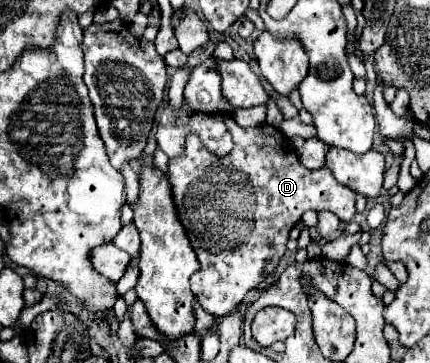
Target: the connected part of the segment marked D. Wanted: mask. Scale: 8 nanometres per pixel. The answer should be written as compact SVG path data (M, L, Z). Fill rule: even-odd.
M223 115L223 121L235 141L233 153L223 157L223 161L219 161L219 157L211 157L211 153L203 149L203 143L195 135L187 137L185 157L169 161L169 183L173 187L179 219L187 229L187 237L201 263L199 273L191 275L191 291L195 293L195 299L201 303L201 307L213 317L231 315L243 301L243 295L275 271L287 251L285 245L289 231L299 223L305 211L327 209L345 223L355 217L355 193L341 185L327 167L315 171L305 169L295 153L295 147L281 131L271 125L243 129L231 115Z

